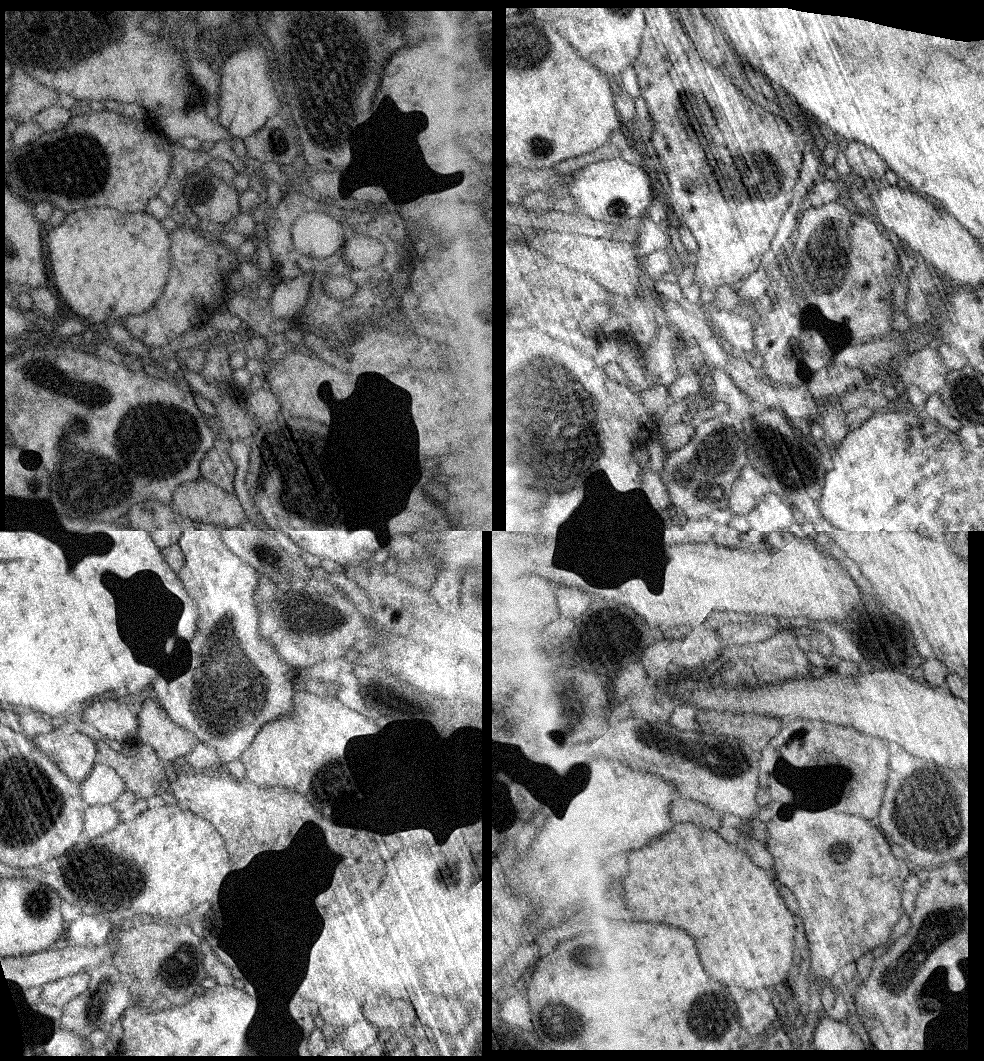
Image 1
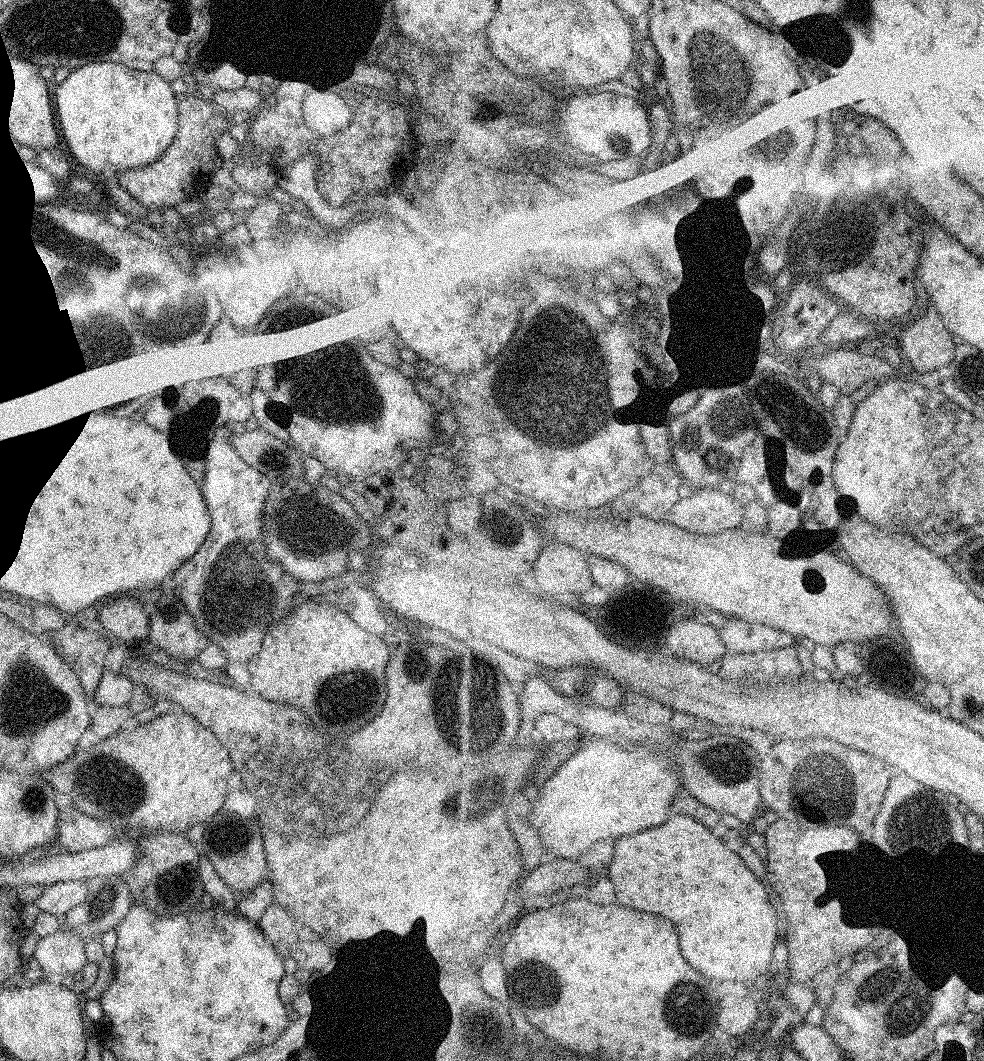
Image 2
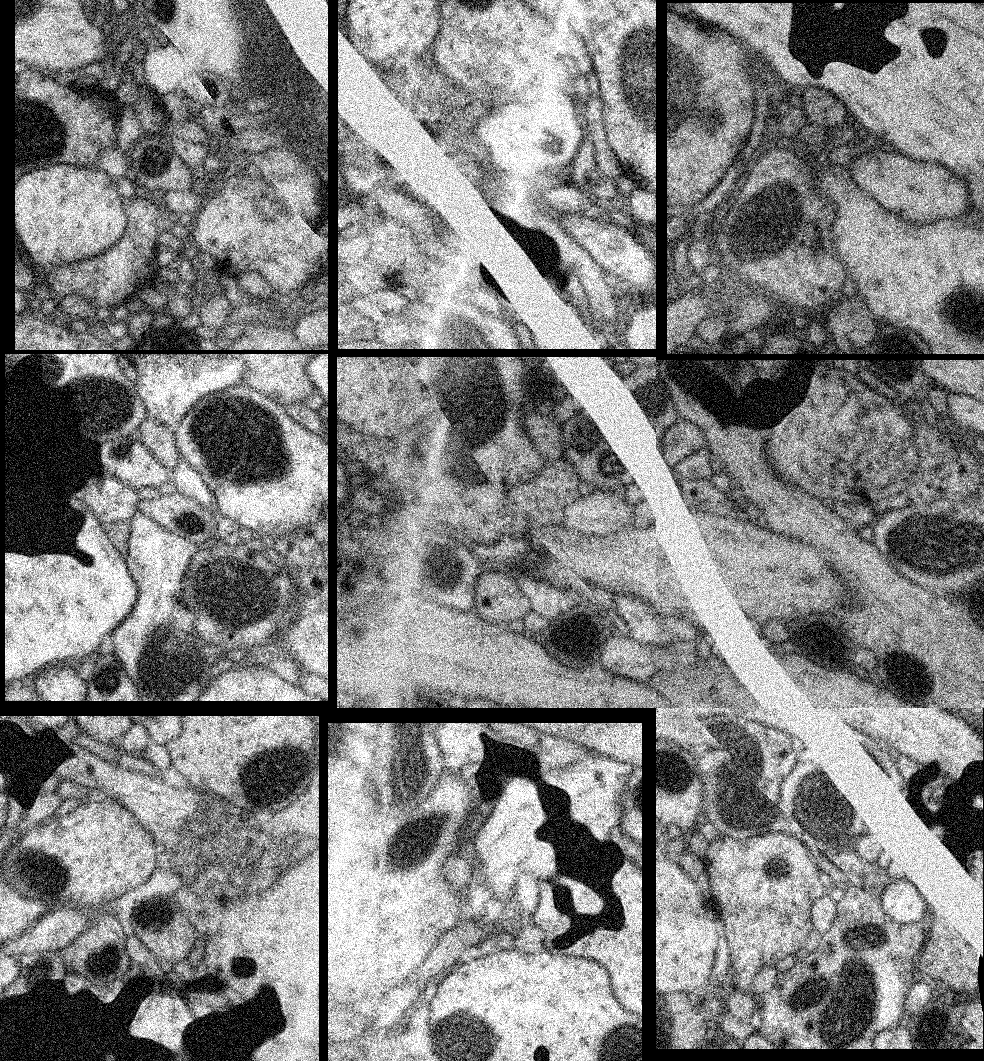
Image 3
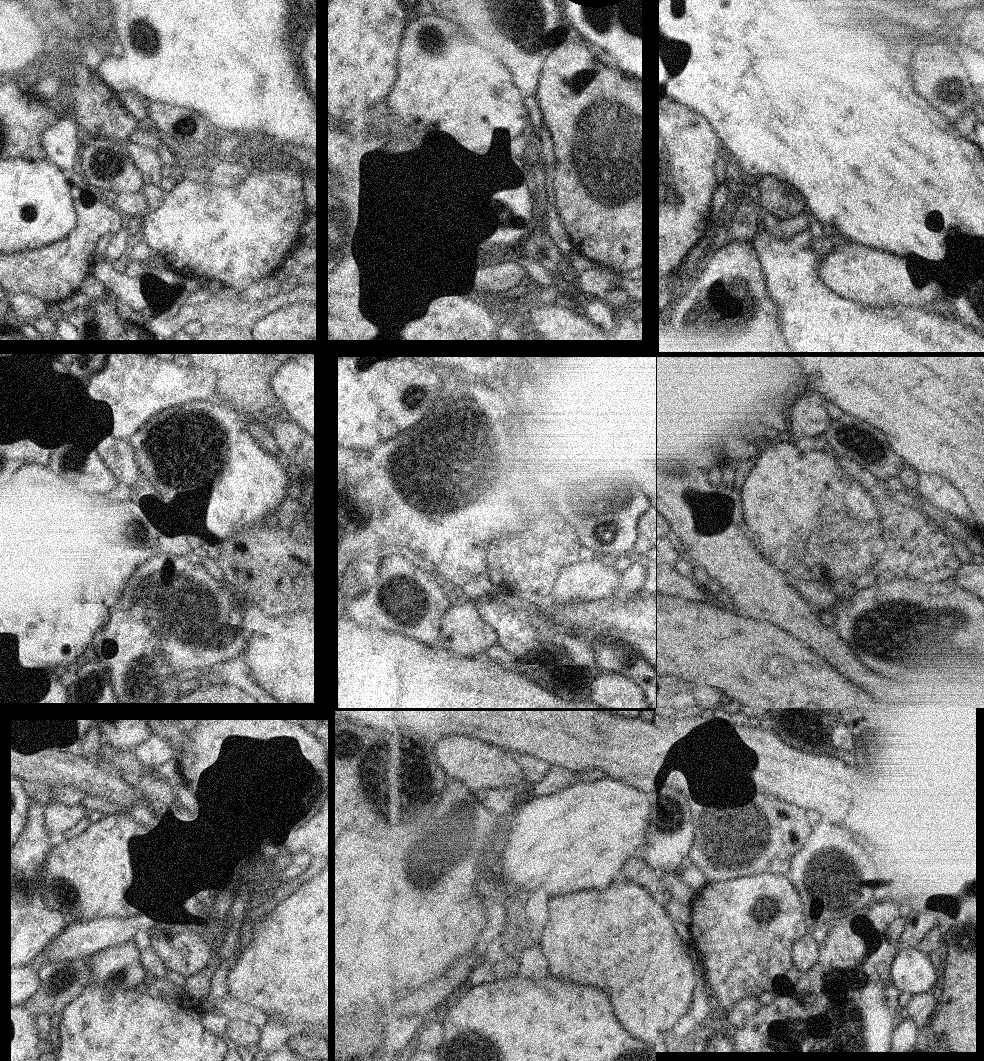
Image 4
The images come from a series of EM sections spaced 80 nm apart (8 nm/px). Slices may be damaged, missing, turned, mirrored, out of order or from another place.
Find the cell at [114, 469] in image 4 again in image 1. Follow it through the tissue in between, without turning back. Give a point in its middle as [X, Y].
[216, 467]

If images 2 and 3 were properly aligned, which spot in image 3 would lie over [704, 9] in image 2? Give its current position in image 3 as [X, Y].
[636, 7]

